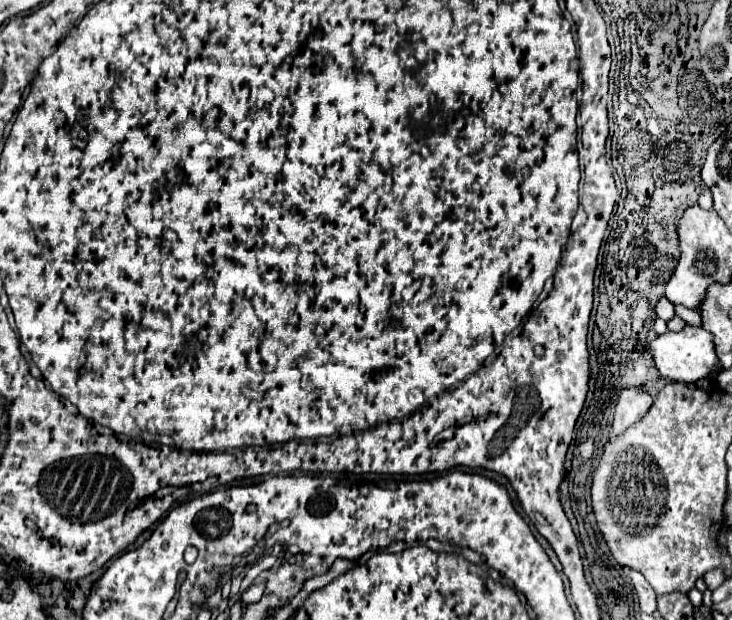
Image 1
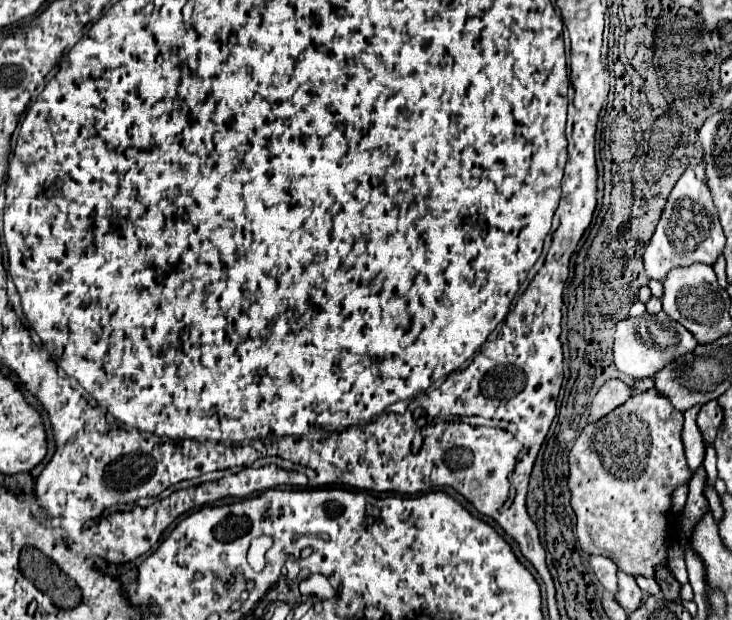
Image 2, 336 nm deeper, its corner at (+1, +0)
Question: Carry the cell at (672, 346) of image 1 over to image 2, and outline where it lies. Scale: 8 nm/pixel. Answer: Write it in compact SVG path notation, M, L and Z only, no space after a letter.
M665 312L643 314L637 318L625 318L617 322L615 326L615 344L613 344L613 364L619 372L633 376L633 378L645 378L653 376L667 364L675 362L675 358L691 352L697 346L697 340L689 334L687 328L683 328L679 322L669 318Z

